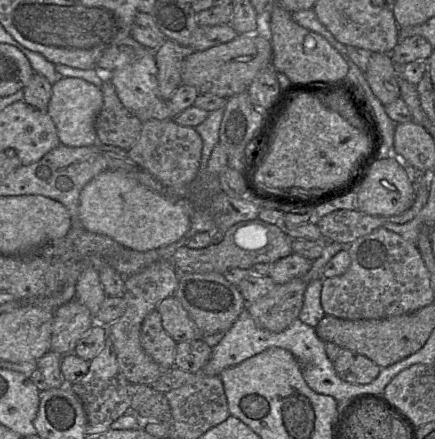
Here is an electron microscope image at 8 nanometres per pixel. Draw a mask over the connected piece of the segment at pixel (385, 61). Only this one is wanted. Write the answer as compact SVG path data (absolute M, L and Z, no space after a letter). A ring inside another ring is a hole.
M373 53L364 72L374 95L385 106L400 97L398 67L387 53Z

